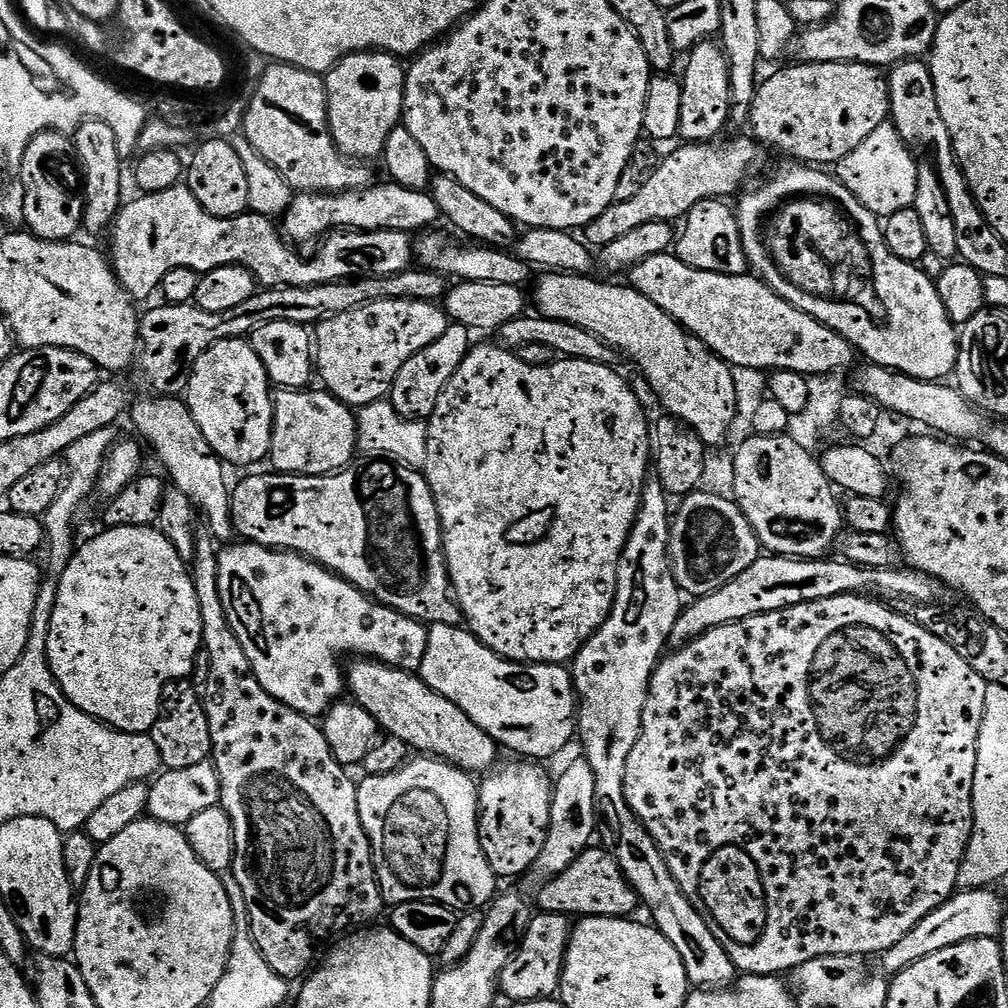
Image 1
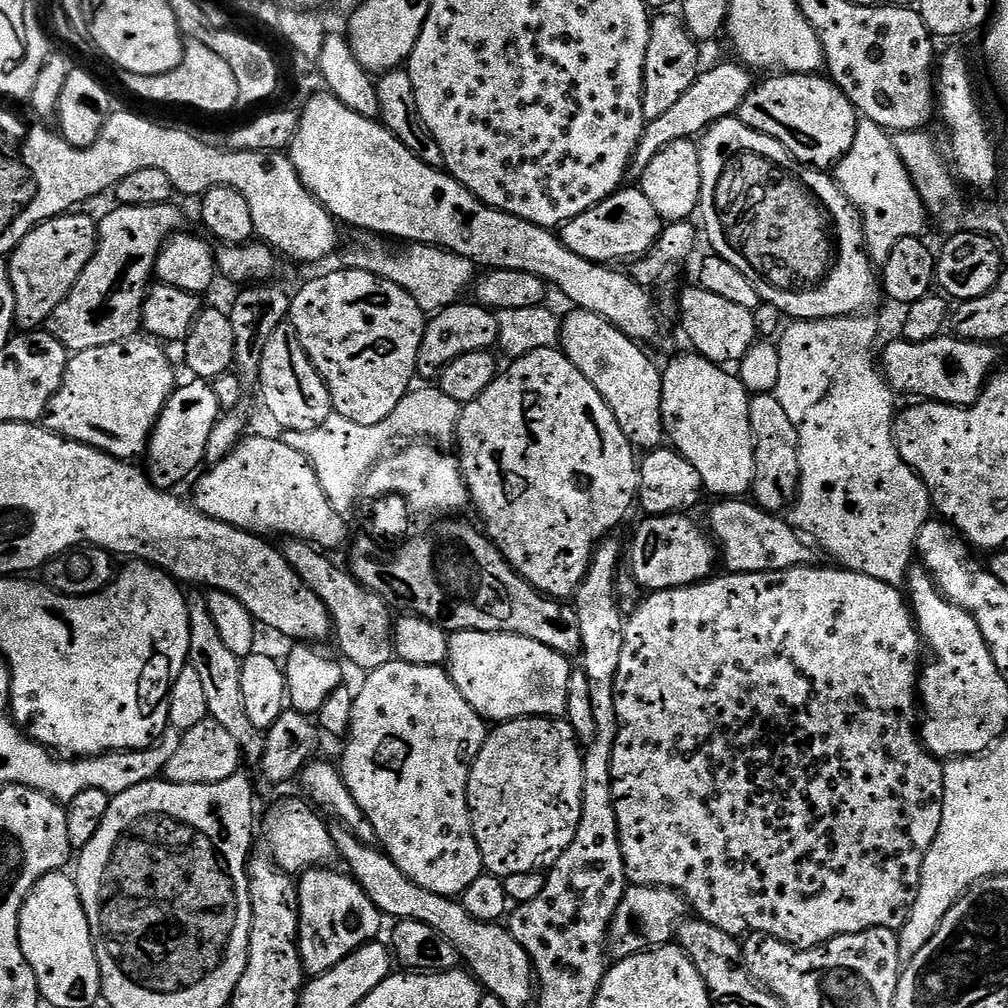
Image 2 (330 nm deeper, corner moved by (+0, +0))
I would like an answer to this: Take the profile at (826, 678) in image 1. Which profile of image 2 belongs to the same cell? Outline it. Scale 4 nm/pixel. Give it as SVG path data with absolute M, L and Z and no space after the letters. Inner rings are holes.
M801 566L777 572L734 572L723 574L724 576L716 574L696 584L687 584L684 588L667 588L661 592L648 592L645 600L641 599L635 605L637 608L633 610L632 616L630 612L625 619L622 655L618 662L618 678L614 678L614 710L620 725L612 755L612 793L614 794L614 814L618 818L620 845L629 881L632 884L641 884L651 888L669 888L680 893L690 905L691 911L692 908L696 911L693 913L699 919L710 922L710 926L718 926L718 930L726 930L726 934L740 938L745 934L761 932L778 938L795 948L816 948L828 940L846 934L858 934L871 928L899 930L904 925L906 918L910 918L914 898L918 898L922 862L942 822L942 794L944 793L944 764L925 748L918 731L918 665L921 663L922 637L905 593L886 582L878 582L878 578L870 578L866 574L850 572L839 566L820 567Z

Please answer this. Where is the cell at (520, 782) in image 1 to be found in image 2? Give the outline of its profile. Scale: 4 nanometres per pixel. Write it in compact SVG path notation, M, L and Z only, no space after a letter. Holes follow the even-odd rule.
M526 716L522 720L505 720L497 723L484 739L482 750L471 761L468 770L468 813L472 819L472 833L484 863L484 872L489 876L509 878L508 876L524 876L527 872L540 872L551 869L553 864L562 858L562 854L574 842L574 834L578 830L578 822L582 818L582 762L584 753L582 744L576 741L576 732L567 724L567 719L551 716Z

